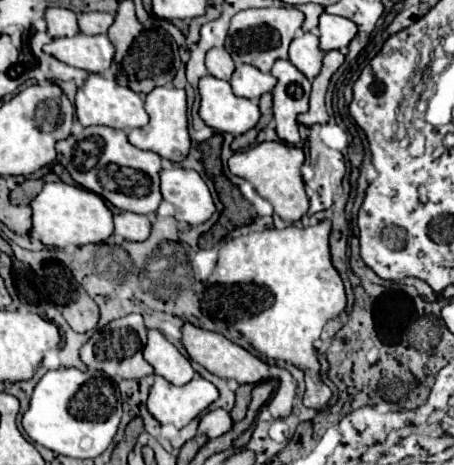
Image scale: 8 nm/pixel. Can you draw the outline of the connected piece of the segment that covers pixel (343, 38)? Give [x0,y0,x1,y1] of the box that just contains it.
[318,14,358,52]

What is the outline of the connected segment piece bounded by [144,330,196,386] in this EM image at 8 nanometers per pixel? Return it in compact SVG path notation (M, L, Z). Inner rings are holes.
M148 330L148 342L144 346L144 358L152 364L154 374L166 378L174 386L184 386L190 382L196 372L190 366L190 360L178 352L158 330Z

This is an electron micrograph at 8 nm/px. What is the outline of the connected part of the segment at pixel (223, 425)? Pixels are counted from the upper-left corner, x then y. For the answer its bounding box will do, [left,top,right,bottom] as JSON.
[198,408,234,438]

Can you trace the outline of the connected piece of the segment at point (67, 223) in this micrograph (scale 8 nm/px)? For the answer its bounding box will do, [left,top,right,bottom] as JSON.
[30,182,112,248]

